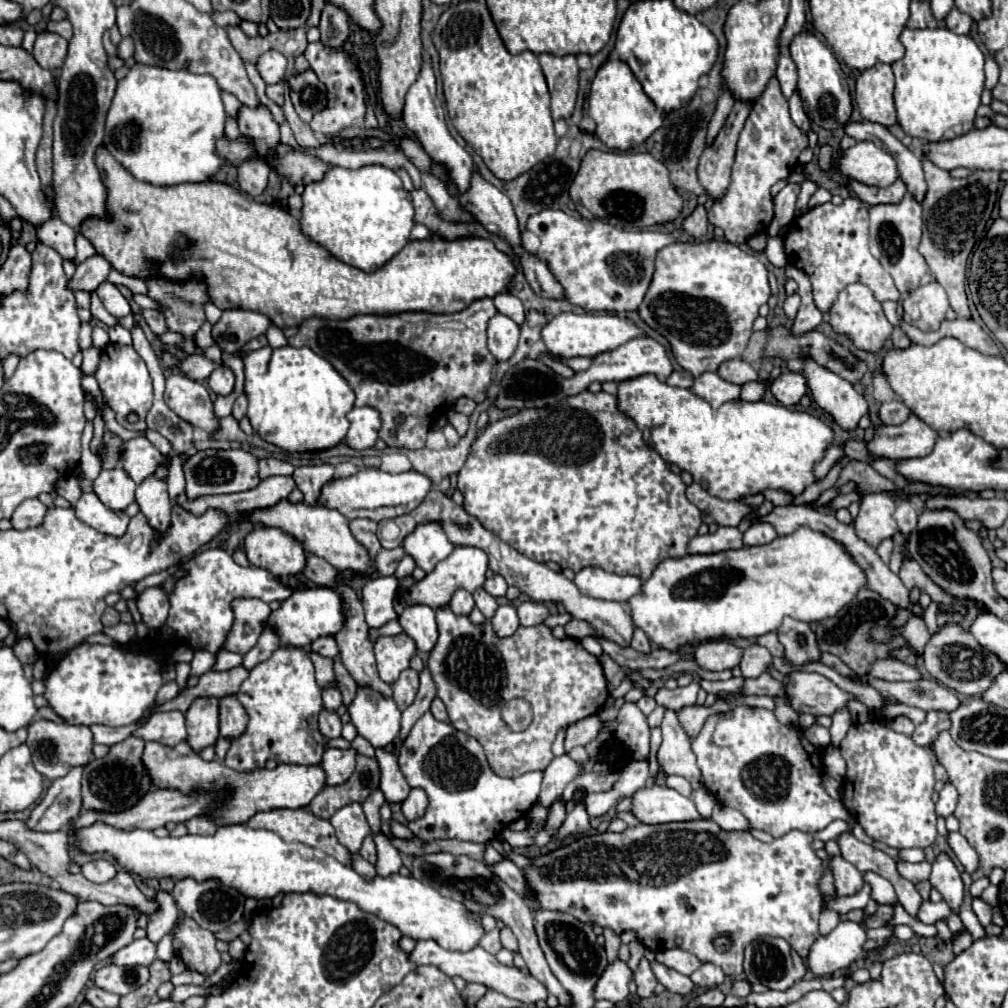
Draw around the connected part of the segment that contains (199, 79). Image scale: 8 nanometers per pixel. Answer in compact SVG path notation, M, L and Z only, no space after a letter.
M136 63L124 79L118 81L112 107L106 117L106 149L136 179L152 185L178 185L208 181L220 167L222 159L214 153L216 139L224 135L226 111L220 99L220 87L212 75L194 75L190 71L170 71Z

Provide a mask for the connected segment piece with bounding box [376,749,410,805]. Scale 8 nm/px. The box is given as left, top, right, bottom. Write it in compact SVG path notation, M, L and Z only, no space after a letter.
M376 749L376 757L378 757L380 769L382 769L380 789L384 793L386 803L388 805L402 803L410 793L410 785L406 783L404 775L400 773L400 769L396 765L396 757L392 753L388 753L386 749Z

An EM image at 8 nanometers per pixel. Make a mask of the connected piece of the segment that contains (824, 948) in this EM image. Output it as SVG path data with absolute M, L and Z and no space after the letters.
M840 921L828 937L818 937L808 955L808 969L818 977L850 967L860 959L876 955L880 949L866 949L866 929L854 921Z

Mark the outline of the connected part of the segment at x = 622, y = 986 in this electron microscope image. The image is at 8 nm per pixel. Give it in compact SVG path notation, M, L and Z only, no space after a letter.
M616 961L604 969L594 987L594 999L608 999L612 1003L620 1003L628 997L628 983L632 971L624 961Z

